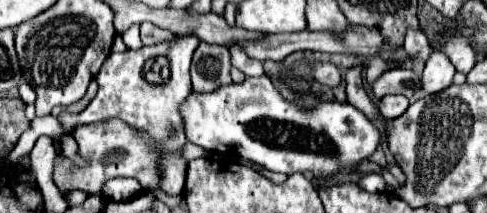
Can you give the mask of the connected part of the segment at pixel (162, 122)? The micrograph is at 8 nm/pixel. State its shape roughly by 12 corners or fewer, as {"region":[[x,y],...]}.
{"region":[[200,39],[110,53],[98,95],[62,131],[124,119],[156,141],[160,189],[180,195],[180,101]]}

